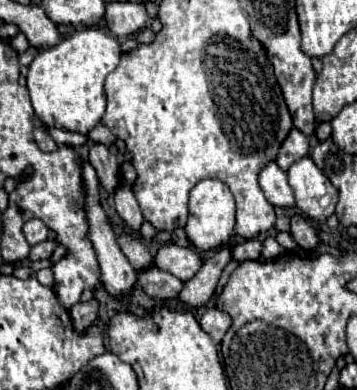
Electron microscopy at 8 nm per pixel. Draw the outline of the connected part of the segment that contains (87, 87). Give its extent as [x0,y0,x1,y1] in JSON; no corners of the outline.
[28,27,120,133]

